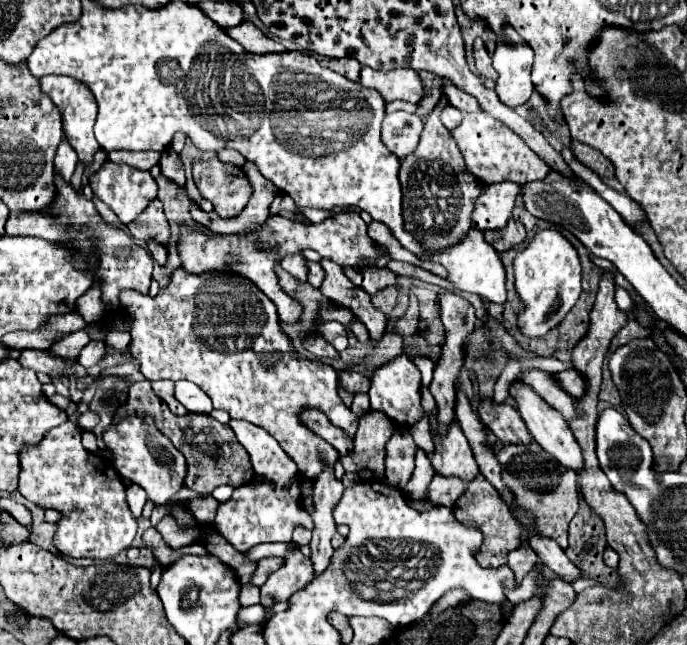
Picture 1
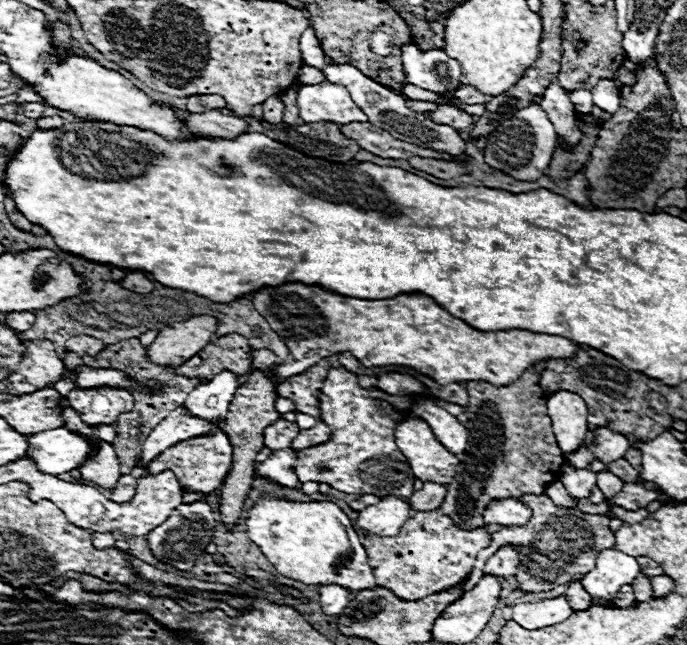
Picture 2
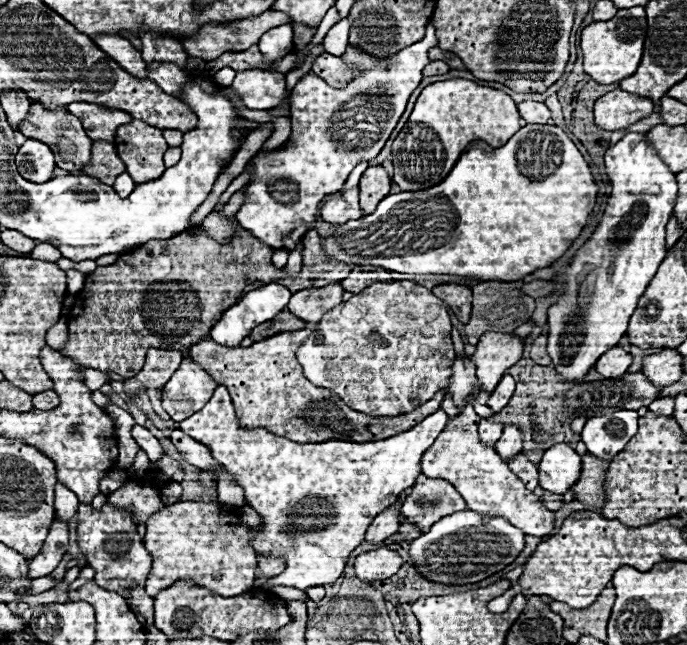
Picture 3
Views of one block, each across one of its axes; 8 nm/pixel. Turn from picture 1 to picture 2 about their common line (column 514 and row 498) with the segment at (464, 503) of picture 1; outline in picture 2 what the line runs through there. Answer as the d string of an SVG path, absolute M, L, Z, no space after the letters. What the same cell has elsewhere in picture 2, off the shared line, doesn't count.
M526 494L520 498L520 502L524 502L526 506L532 508L532 518L526 526L520 528L506 528L502 526L502 530L492 534L492 542L488 548L480 550L476 564L464 584L464 590L472 590L478 580L482 578L482 568L484 562L500 548L506 544L512 544L516 548L520 548L520 556L524 558L524 576L520 578L520 566L516 572L516 580L520 582L522 590L530 590L530 592L548 592L558 584L568 584L574 580L582 580L584 574L588 574L594 564L596 558L600 554L600 550L608 550L614 548L614 532L608 528L610 518L606 516L598 516L594 518L592 514L582 514L578 510L570 510L570 508L560 508L554 502L550 502L550 498L546 494Z

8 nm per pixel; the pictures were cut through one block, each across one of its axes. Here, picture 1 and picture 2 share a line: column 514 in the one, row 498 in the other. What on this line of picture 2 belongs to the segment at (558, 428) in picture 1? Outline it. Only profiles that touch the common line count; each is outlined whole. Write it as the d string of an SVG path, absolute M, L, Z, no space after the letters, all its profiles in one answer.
M388 496L382 498L378 504L368 506L358 512L360 518L354 528L362 528L364 532L378 534L378 536L396 536L400 526L412 516L412 508L408 500Z

